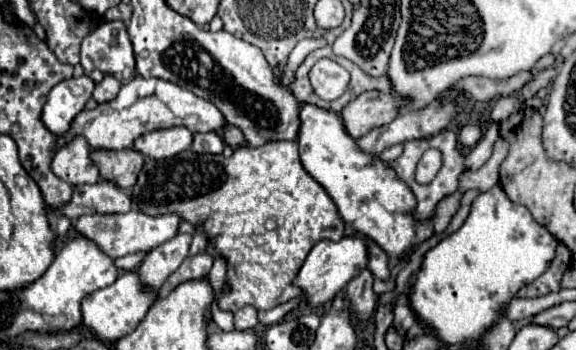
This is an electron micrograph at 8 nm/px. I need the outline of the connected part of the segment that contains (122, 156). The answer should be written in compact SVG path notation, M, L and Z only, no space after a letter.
M95 149L91 151L91 159L101 169L101 179L113 181L123 189L131 189L139 177L143 167L143 155L135 149Z

